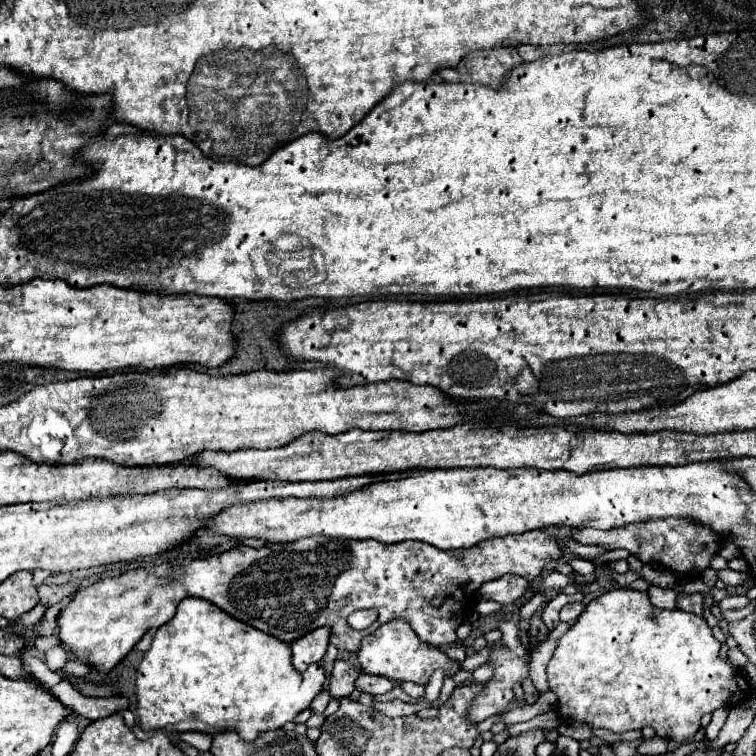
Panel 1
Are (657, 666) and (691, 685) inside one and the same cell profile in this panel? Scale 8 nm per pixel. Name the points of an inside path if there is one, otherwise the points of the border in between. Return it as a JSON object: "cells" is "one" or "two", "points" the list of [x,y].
{"cells":"one","points":[[674,670]]}

